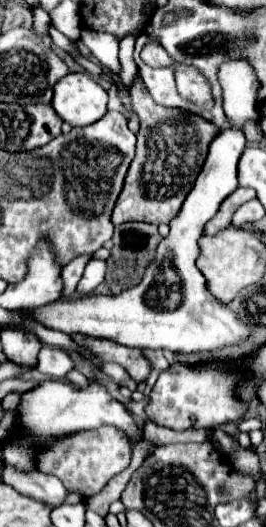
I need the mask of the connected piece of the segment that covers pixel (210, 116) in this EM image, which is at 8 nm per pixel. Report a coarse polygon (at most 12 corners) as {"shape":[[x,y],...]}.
{"shape":[[215,96],[211,110],[199,110],[219,128],[229,128],[229,118],[223,112],[223,96]]}

